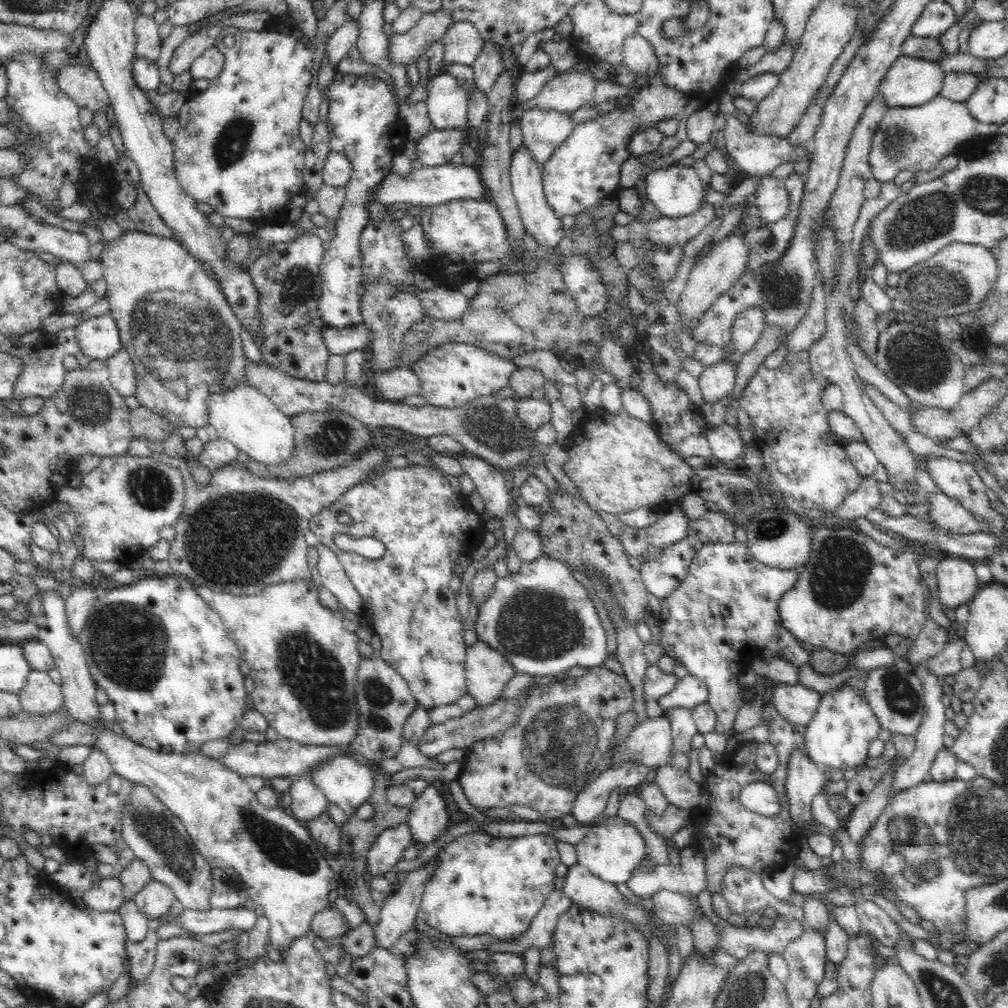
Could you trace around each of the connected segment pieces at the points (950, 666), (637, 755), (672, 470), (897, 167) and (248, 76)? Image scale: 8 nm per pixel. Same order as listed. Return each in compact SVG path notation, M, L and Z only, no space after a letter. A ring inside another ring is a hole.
M953 637L938 654L929 658L925 663L931 674L942 679L960 672L963 668L972 667L975 662L972 649L965 639Z
M664 714L648 718L638 723L615 749L609 767L638 761L654 771L668 764L672 748L670 719Z
M599 408L592 420L584 422L582 432L574 434L574 442L567 451L570 452L570 459L563 466L563 470L584 496L582 500L586 501L598 516L599 511L615 516L640 508L662 514L666 508L674 506L687 493L693 492L691 486L693 470L688 466L683 455L666 445L651 424L634 418L623 408L612 414L604 408Z
M940 95L920 106L890 107L872 138L868 156L871 176L882 183L892 182L900 170L928 172L941 158L954 153L974 136L997 135L998 130L998 125L977 122L965 102L954 102Z
M234 26L225 27L218 36L215 48L224 54L225 64L224 69L220 70L219 74L209 80L209 86L203 91L191 93L187 97L186 102L181 106L181 110L177 113L180 129L173 143L174 157L174 174L176 175L179 185L192 197L194 200L204 202L213 208L213 212L218 212L220 216L226 218L242 218L242 220L260 220L266 216L272 216L274 212L285 215L288 201L292 196L298 195L305 190L303 181L303 170L305 164L305 154L307 146L300 139L300 123L303 120L302 110L304 100L310 82L312 80L312 61L313 52L306 45L292 38L289 35L281 35L278 32L268 29L262 30L240 30Z

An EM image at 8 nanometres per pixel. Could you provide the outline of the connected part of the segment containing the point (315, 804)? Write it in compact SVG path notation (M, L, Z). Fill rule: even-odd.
M306 774L294 775L291 778L289 793L292 803L287 811L303 823L320 816L328 806L329 800L323 790Z

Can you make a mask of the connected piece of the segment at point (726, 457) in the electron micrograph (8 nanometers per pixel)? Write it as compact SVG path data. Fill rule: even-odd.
M727 422L717 427L710 426L706 438L714 458L735 467L739 466L746 446L738 434L738 428Z

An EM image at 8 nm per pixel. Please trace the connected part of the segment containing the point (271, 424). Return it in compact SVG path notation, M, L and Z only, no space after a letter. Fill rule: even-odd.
M242 383L221 393L211 394L207 398L206 406L209 424L216 429L220 437L236 445L240 453L246 453L252 459L263 464L282 464L282 462L290 460L294 446L294 427L291 423L291 417L282 414L270 398L262 394L262 391L255 386L252 386L250 383Z

